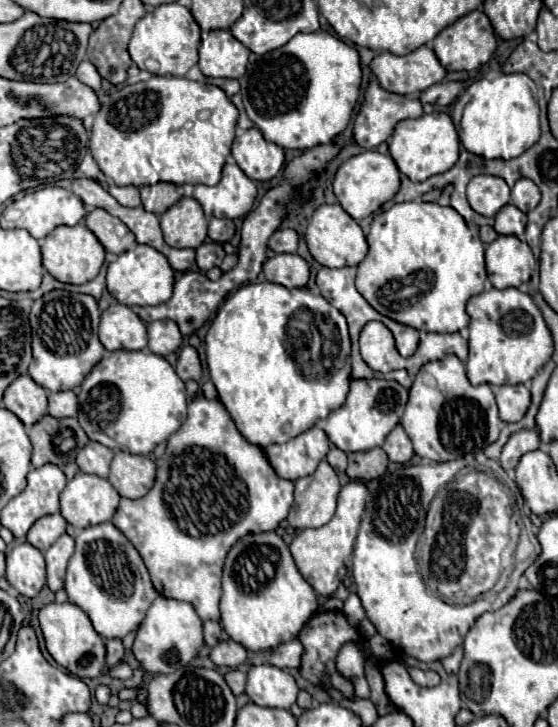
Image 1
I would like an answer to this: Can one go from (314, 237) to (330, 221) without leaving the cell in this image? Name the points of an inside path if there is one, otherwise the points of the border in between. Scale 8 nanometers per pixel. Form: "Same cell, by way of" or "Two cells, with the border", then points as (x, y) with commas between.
Same cell, by way of (330, 235)

